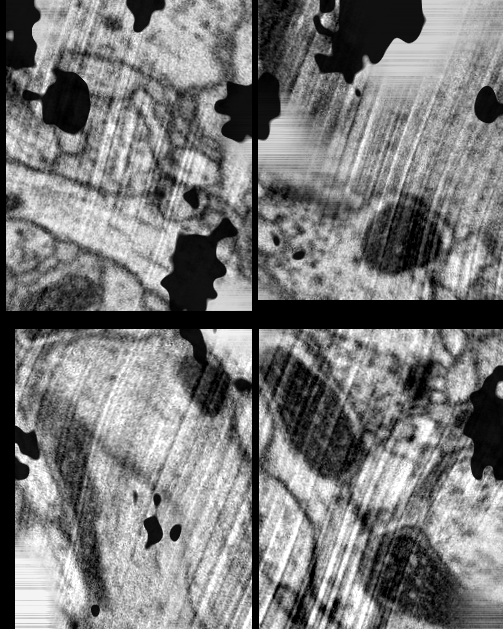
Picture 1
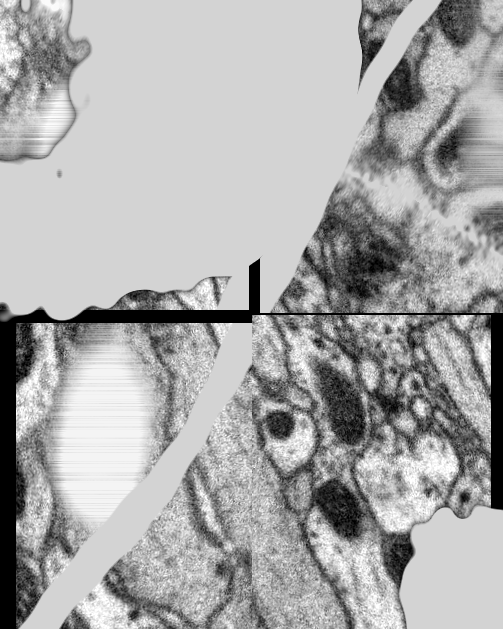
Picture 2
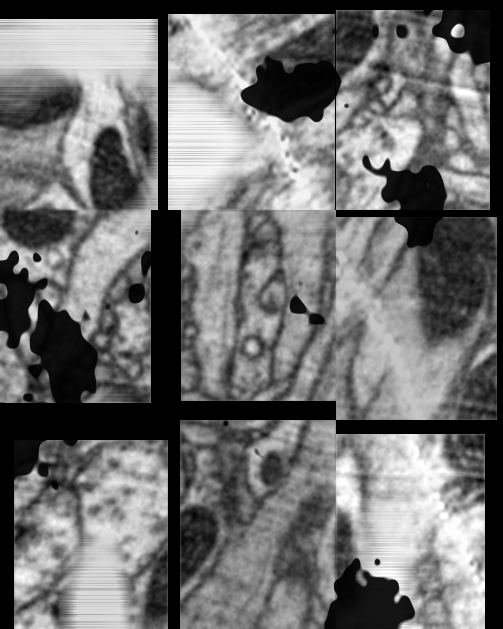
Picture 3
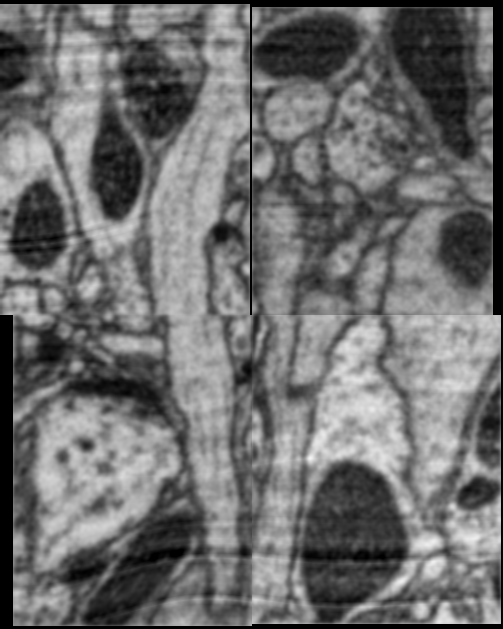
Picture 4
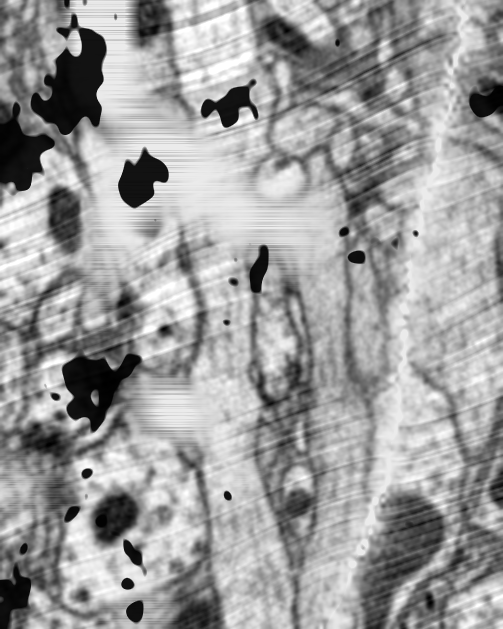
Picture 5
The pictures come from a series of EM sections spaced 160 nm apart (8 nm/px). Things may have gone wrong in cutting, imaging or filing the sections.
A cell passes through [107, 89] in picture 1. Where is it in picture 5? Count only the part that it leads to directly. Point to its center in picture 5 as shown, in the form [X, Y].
[305, 127]

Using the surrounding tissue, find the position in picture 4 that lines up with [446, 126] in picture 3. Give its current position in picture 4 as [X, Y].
[464, 132]

